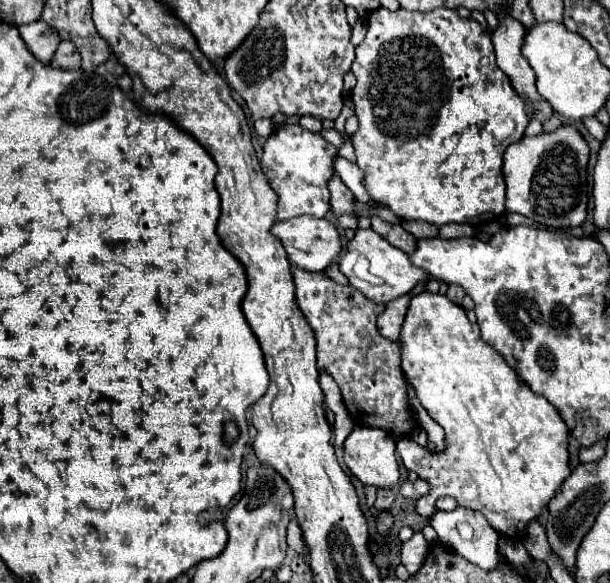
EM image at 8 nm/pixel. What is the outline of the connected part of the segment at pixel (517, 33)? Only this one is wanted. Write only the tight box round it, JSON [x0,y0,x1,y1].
[493,17,543,103]

